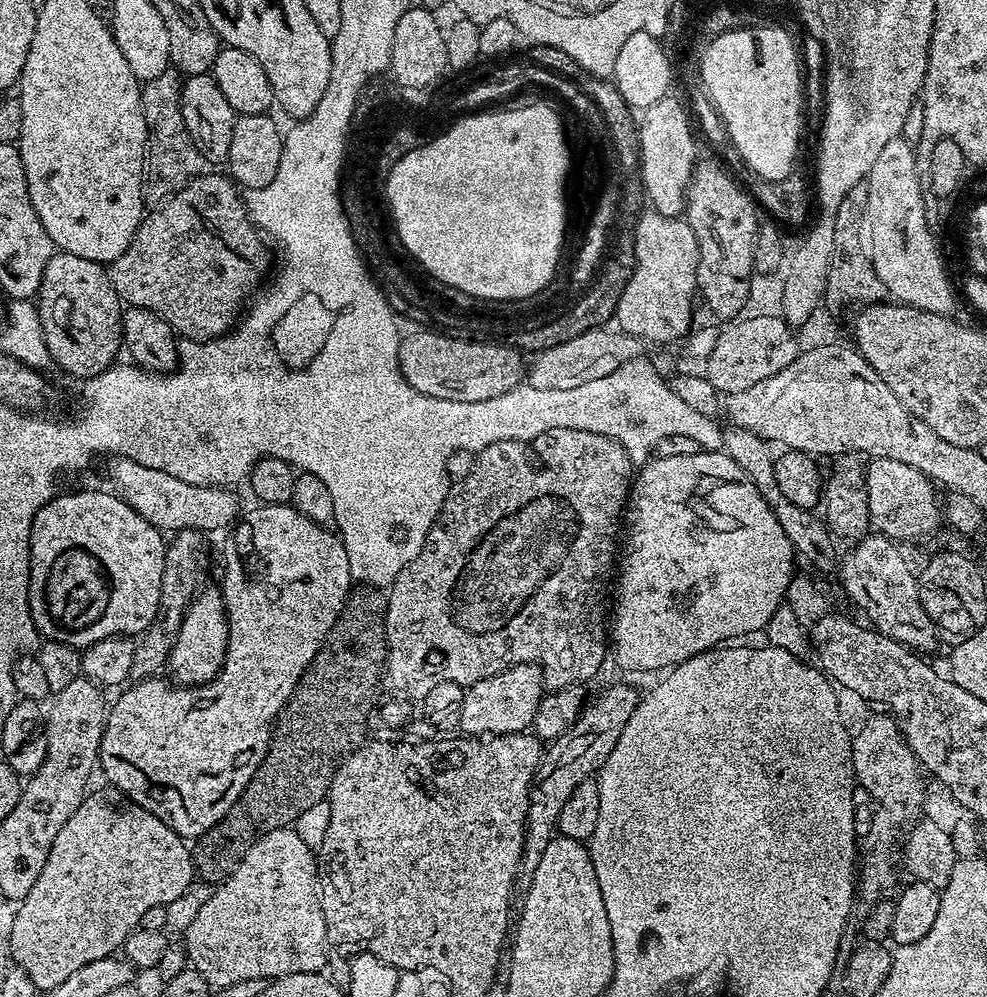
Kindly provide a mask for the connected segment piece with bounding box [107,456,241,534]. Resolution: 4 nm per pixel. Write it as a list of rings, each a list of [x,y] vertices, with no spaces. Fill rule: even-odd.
[[[125,456],[109,459],[107,464],[111,491],[138,514],[142,514],[146,522],[165,534],[175,534],[187,528],[198,528],[205,534],[216,532],[219,528],[231,529],[241,515],[240,500],[232,493],[235,491],[231,487],[207,488],[201,484],[182,482],[182,478],[174,478],[162,470],[142,466]]]

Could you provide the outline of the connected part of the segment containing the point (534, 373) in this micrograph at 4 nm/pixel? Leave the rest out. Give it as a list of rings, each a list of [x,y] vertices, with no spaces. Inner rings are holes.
[[[602,326],[592,328],[585,334],[578,335],[577,338],[572,338],[556,346],[544,348],[543,351],[533,357],[533,364],[529,365],[526,376],[527,383],[538,390],[573,389],[577,386],[582,386],[583,383],[592,382],[597,378],[604,378],[608,374],[612,374],[619,366],[624,365],[628,361],[637,360],[645,353],[643,352],[644,348],[646,349],[645,341],[626,332],[614,328],[613,330],[610,329]]]

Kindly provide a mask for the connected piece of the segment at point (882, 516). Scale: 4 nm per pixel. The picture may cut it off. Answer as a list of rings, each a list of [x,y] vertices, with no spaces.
[[[888,458],[871,459],[865,471],[870,522],[875,531],[894,542],[905,542],[924,538],[939,526],[942,506],[928,476],[904,462]]]

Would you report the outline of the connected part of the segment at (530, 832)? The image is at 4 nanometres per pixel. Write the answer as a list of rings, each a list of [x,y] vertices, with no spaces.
[[[612,684],[609,688],[604,688],[596,697],[589,699],[581,709],[579,726],[573,727],[558,739],[551,741],[547,745],[546,751],[541,755],[540,765],[536,771],[536,777],[532,780],[532,789],[528,795],[528,821],[524,824],[524,849],[520,859],[520,873],[516,875],[516,883],[521,889],[528,889],[530,882],[534,878],[534,870],[538,870],[538,861],[542,859],[542,854],[546,851],[546,846],[550,846],[552,837],[557,835],[558,814],[562,814],[562,805],[568,801],[570,794],[574,794],[578,782],[595,777],[599,773],[600,767],[610,758],[614,751],[614,746],[618,746],[618,738],[622,738],[622,726],[630,722],[630,714],[638,706],[641,693],[635,692],[628,684]]]

